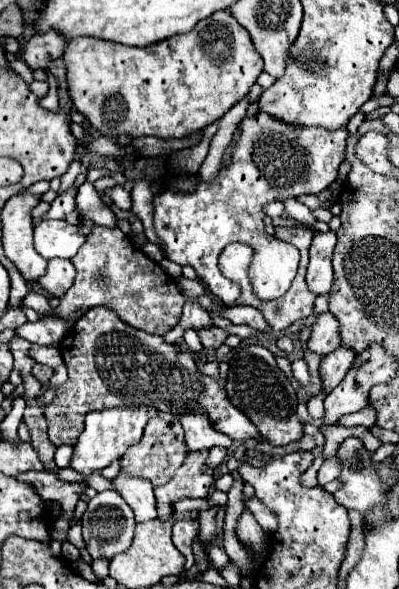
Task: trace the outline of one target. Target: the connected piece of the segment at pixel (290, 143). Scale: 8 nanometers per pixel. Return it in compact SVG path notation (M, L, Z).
M265 113L241 121L241 137L235 145L231 163L221 169L213 185L199 181L193 193L173 193L169 189L153 197L155 231L165 243L165 255L179 263L195 267L209 291L227 307L235 305L241 289L223 277L217 267L219 253L229 243L259 247L267 233L261 211L269 201L285 201L303 193L319 193L337 179L337 169L345 159L349 131L327 131L323 127L285 125Z

